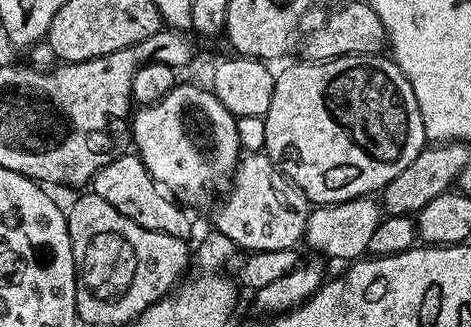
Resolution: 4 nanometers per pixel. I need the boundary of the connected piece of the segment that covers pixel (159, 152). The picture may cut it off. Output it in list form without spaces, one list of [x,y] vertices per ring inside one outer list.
[[[177,84],[160,102],[136,109],[129,122],[129,134],[135,137],[134,149],[151,177],[183,204],[189,202],[203,206],[207,201],[214,203],[214,194],[228,189],[241,157],[235,115],[228,112],[221,100],[217,100],[214,92],[207,88],[202,90],[199,86]]]

